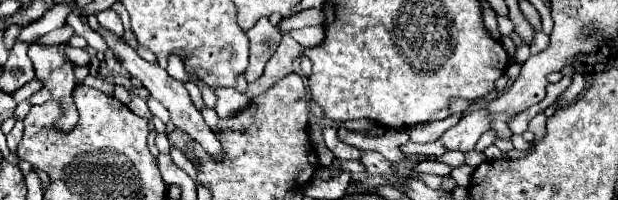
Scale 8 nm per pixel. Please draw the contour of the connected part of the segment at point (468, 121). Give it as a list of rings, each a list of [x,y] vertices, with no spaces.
[[[486,107],[472,109],[460,119],[458,125],[450,127],[440,141],[446,145],[446,149],[456,149],[464,153],[472,151],[480,135],[492,127],[492,121],[494,121],[494,115],[490,115],[490,109]]]

